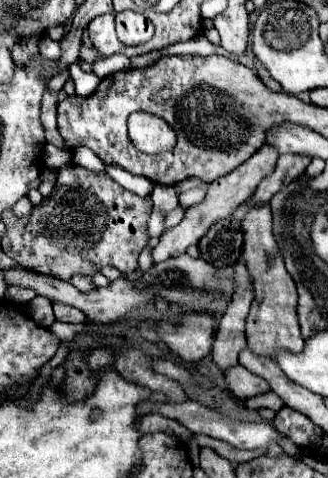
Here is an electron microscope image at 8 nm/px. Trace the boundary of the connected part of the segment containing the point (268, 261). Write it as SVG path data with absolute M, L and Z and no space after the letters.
M270 205L256 207L242 221L244 227L244 259L250 263L250 275L254 279L254 301L246 319L248 347L258 355L274 355L274 347L290 347L290 351L302 351L302 335L298 327L298 293L296 283L284 267L282 253L272 237L272 213Z

